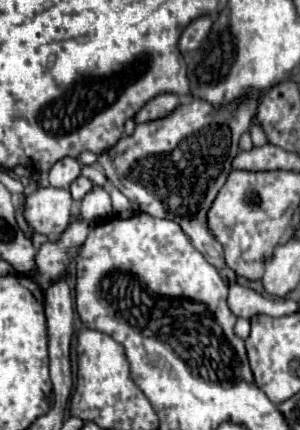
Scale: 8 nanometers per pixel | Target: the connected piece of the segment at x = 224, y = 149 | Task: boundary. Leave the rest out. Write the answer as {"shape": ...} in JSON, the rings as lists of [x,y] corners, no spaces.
{"shape":[[[248,90],[246,96],[228,104],[228,110],[218,110],[210,102],[196,98],[190,104],[178,106],[164,120],[138,124],[132,136],[124,136],[114,148],[98,156],[106,178],[120,188],[136,212],[176,220],[192,244],[196,244],[196,250],[218,268],[228,284],[236,282],[236,274],[226,266],[222,246],[206,228],[206,212],[232,170],[238,140],[256,116],[260,94],[260,90]]]}

